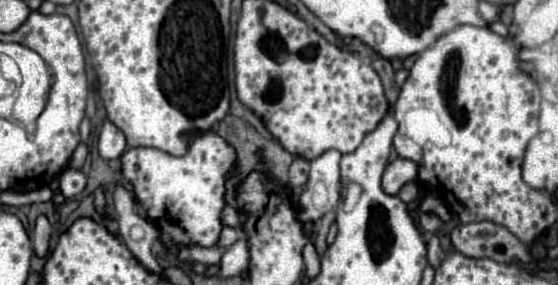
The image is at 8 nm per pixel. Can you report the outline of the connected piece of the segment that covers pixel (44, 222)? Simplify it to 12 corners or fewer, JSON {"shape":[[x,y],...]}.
{"shape":[[38,216],[34,228],[34,252],[46,256],[50,242],[48,218]]}

